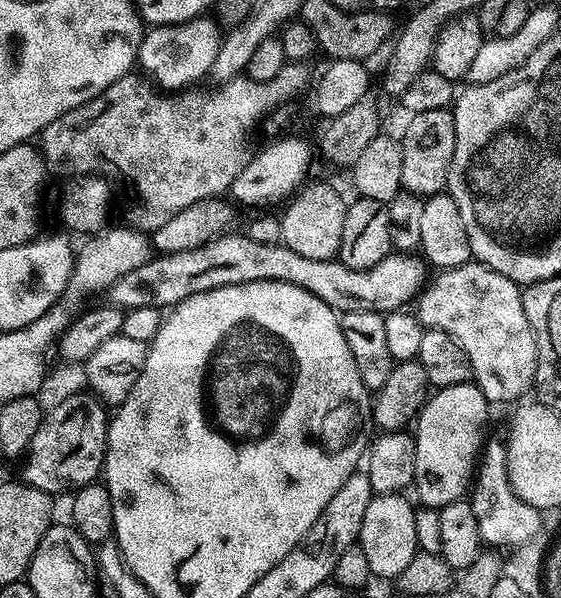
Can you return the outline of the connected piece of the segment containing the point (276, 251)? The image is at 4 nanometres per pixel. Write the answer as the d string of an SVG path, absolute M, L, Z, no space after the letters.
M227 231L188 251L151 256L144 267L128 271L128 275L111 287L109 300L123 310L156 307L166 311L192 295L212 291L216 287L253 281L283 281L304 287L304 291L316 295L339 314L376 311L385 315L409 306L409 301L411 304L417 298L428 281L427 262L410 251L392 251L371 269L349 269L337 259L304 259L304 255L296 255L296 251L281 243L256 243L256 239L234 232Z

